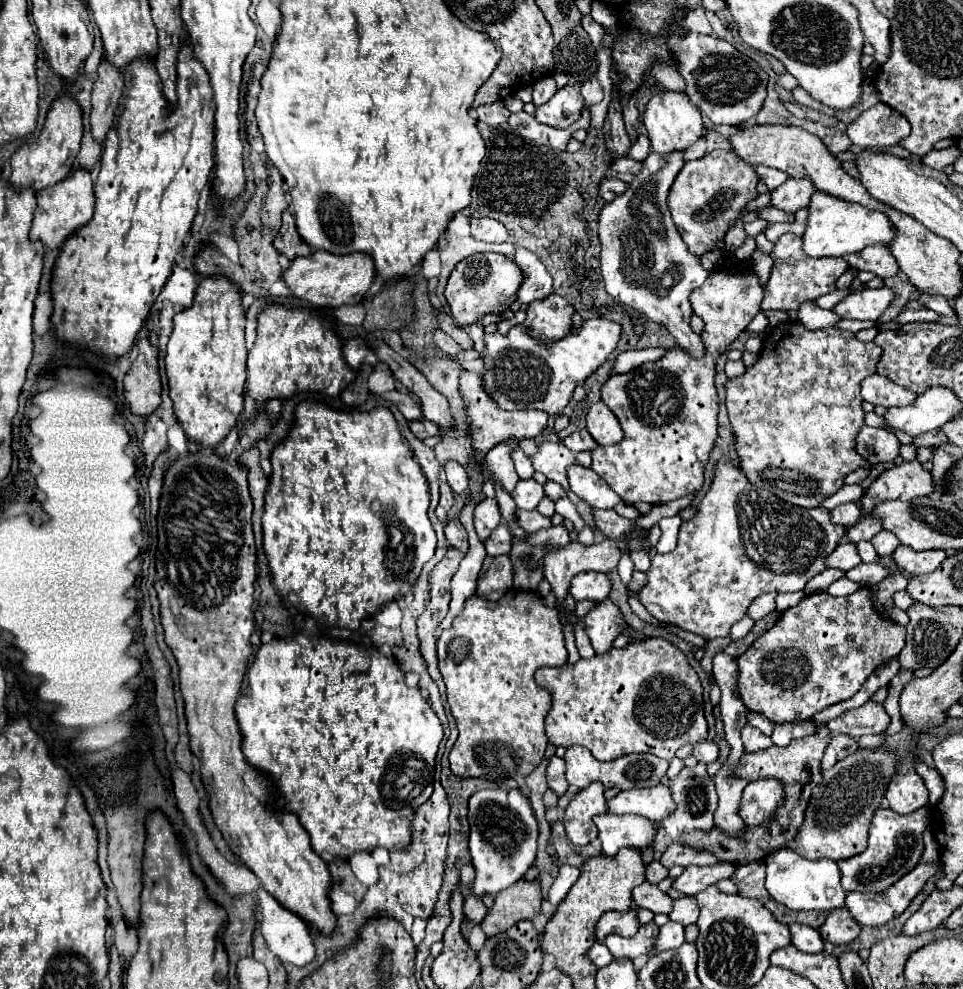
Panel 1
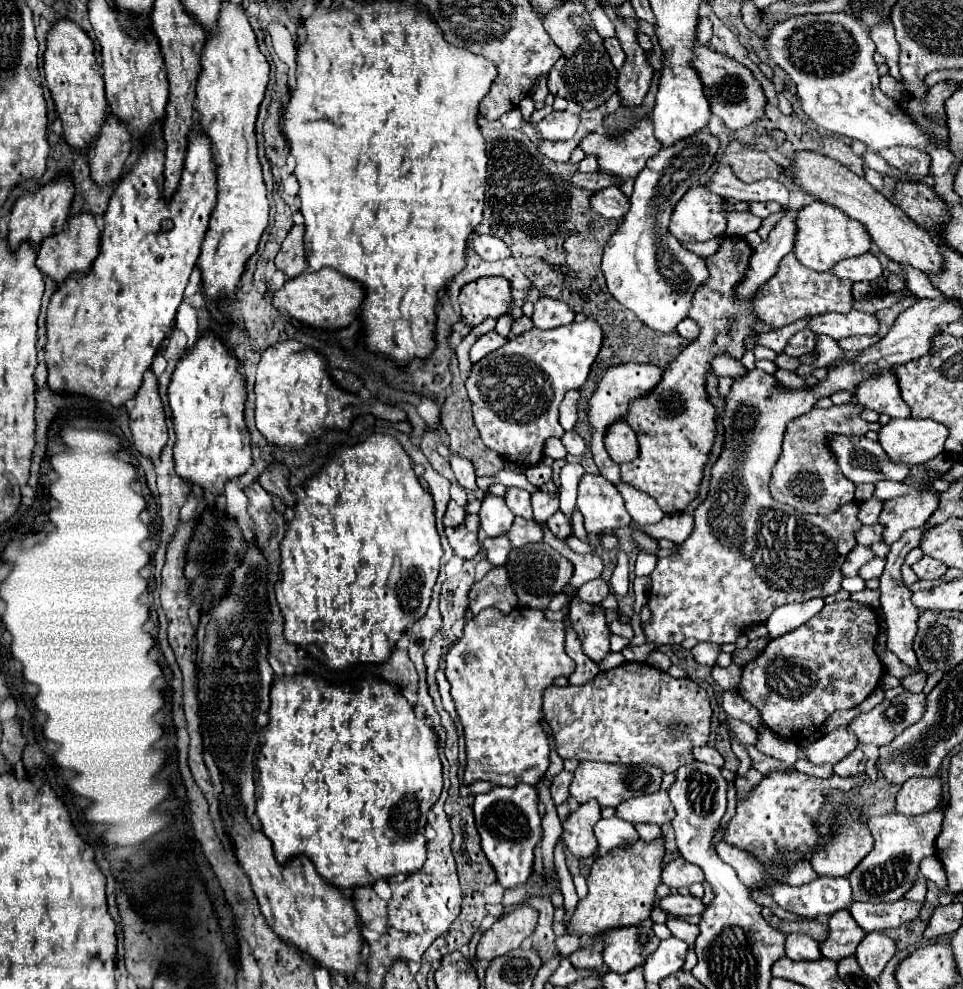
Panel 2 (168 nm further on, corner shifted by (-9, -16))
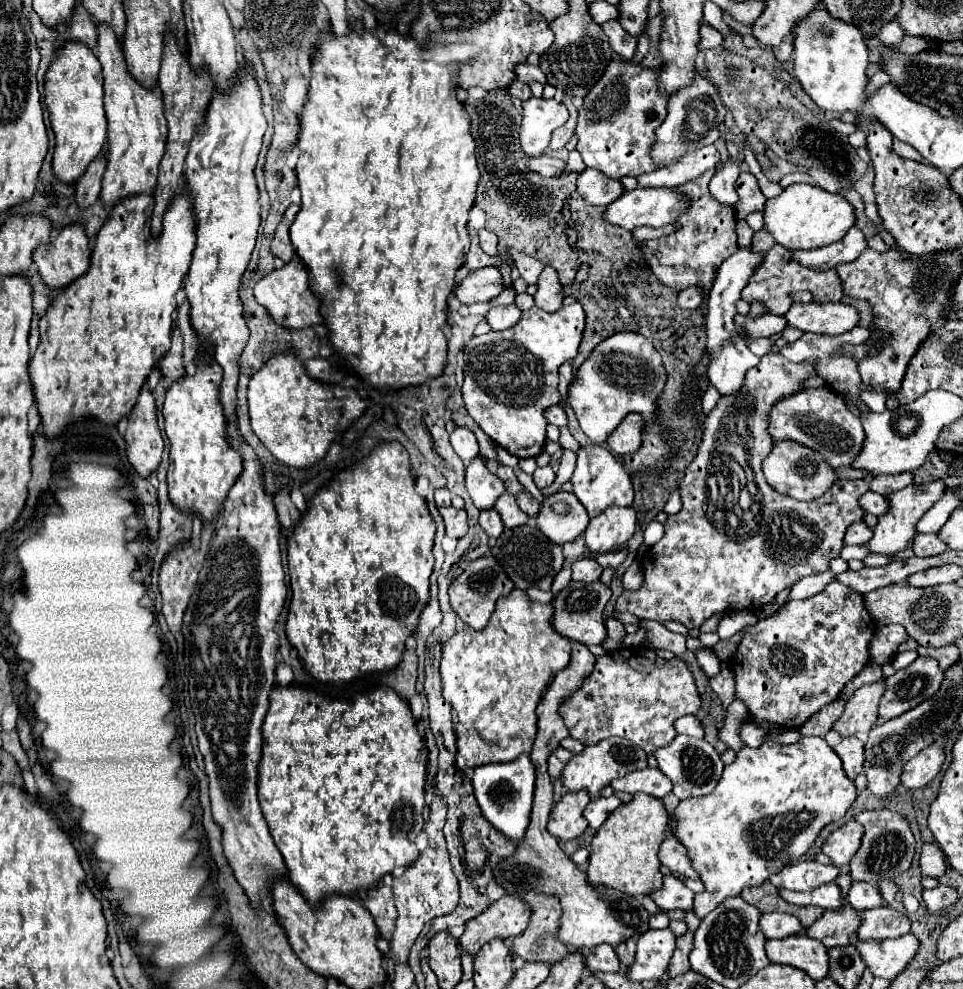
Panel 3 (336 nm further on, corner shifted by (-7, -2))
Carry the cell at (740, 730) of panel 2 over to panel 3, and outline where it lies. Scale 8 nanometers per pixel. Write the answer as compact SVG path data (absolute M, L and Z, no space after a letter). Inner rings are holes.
M727 662L721 664L721 674L717 678L709 680L709 686L719 696L724 709L735 700L735 678L733 678L733 670Z

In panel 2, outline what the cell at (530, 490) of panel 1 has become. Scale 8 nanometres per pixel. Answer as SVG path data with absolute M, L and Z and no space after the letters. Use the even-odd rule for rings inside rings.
M537 490L531 496L531 504L533 504L533 518L537 522L547 522L547 518L559 510L559 494Z

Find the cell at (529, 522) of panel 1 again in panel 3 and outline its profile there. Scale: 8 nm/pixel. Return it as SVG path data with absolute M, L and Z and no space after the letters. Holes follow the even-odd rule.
M505 492L505 494L497 500L495 510L499 512L499 516L501 516L501 520L503 520L503 524L505 524L507 528L517 528L517 526L523 526L523 524L529 522L529 516L519 510L515 498L513 498L509 492Z

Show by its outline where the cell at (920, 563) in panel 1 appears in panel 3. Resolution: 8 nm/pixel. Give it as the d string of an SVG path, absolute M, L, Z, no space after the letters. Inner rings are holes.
M919 534L913 538L913 552L919 558L929 558L929 556L939 556L947 550L945 542L937 538L937 534Z

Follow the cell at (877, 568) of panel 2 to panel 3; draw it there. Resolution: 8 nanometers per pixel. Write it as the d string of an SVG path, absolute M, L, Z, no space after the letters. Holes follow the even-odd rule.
M845 546L841 552L841 558L849 562L849 560L863 560L869 554L871 554L869 546Z

